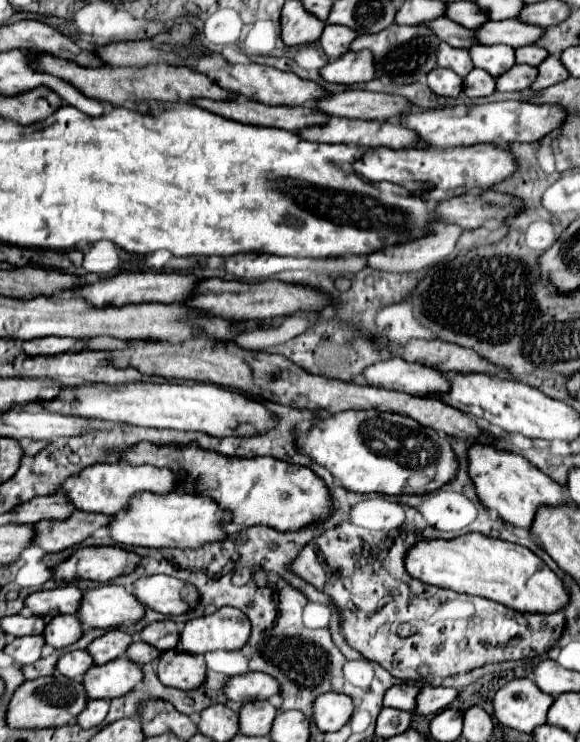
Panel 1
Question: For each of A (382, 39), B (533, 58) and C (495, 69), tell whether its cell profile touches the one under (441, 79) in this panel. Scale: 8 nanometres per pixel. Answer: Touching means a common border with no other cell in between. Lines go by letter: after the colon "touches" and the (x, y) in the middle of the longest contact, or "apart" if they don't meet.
A: touches (429, 72)
B: apart
C: apart

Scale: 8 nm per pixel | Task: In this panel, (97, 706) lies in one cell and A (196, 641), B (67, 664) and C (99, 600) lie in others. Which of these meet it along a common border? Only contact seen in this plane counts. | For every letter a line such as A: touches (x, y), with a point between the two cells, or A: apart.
A: apart
B: apart
C: apart

